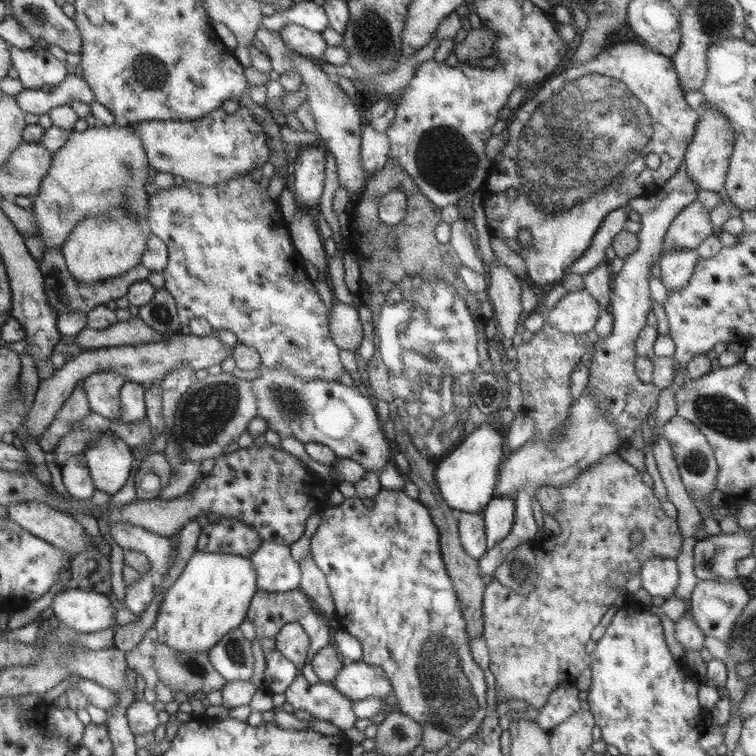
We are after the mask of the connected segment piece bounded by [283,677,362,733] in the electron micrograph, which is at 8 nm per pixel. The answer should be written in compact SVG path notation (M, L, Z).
M298 677L283 693L293 708L306 710L315 718L332 722L342 733L362 725L354 712L354 701L332 683L318 681L310 684L304 677Z

